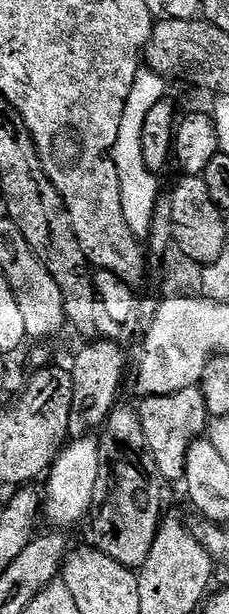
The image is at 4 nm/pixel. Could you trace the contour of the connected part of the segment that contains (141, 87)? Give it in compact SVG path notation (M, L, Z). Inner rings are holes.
M143 68L135 76L135 84L131 84L131 96L127 96L127 108L123 108L123 120L119 124L119 140L113 149L113 159L117 165L117 171L121 177L121 195L125 205L127 224L131 232L139 240L148 239L153 223L153 208L158 197L158 175L149 169L149 162L143 156L145 147L145 121L147 112L155 108L155 104L166 101L166 79L155 71Z

